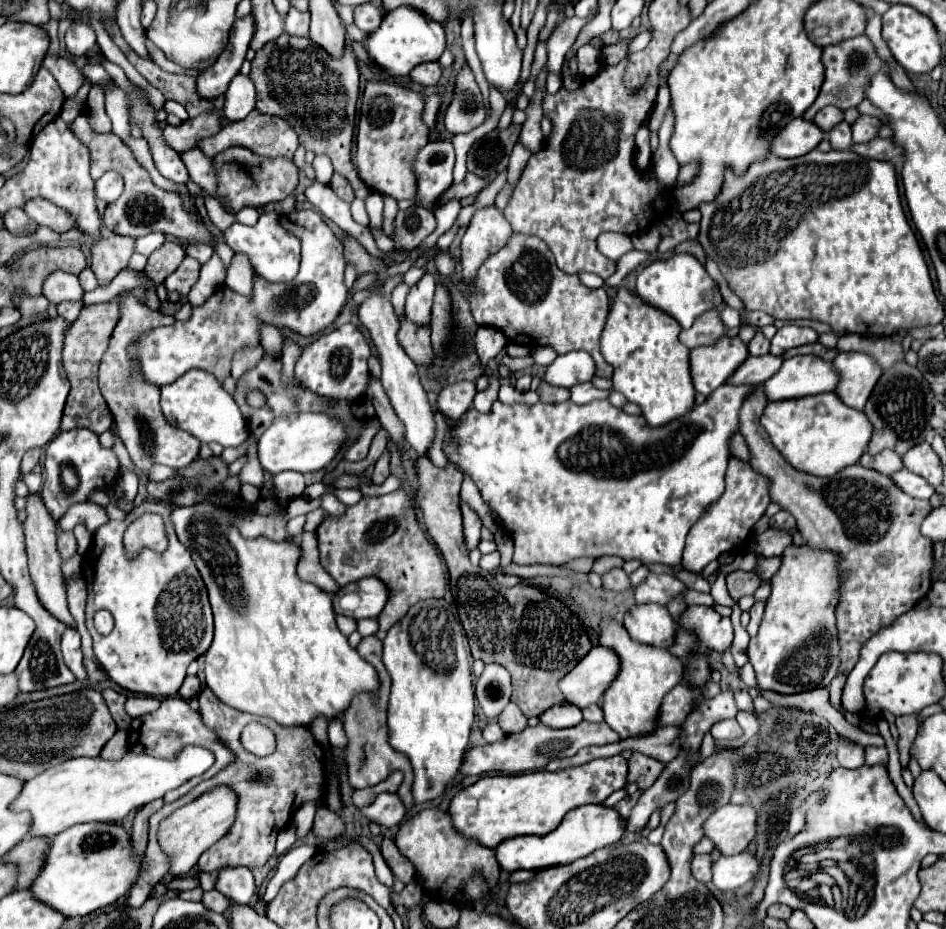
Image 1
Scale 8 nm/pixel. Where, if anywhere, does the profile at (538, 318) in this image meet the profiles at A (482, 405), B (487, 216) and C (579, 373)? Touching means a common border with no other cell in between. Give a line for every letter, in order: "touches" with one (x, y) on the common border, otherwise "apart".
A: apart
B: touches (483, 262)
C: touches (587, 353)

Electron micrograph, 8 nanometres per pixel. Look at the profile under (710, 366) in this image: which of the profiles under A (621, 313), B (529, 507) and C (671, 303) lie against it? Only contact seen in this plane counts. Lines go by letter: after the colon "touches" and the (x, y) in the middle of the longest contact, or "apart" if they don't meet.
A: touches (689, 372)
B: touches (715, 389)
C: apart

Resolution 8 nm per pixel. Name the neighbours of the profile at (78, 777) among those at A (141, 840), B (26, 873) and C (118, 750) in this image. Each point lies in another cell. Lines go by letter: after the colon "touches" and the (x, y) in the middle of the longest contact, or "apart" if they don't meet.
A: touches (151, 801)
B: touches (37, 837)
C: touches (113, 760)

